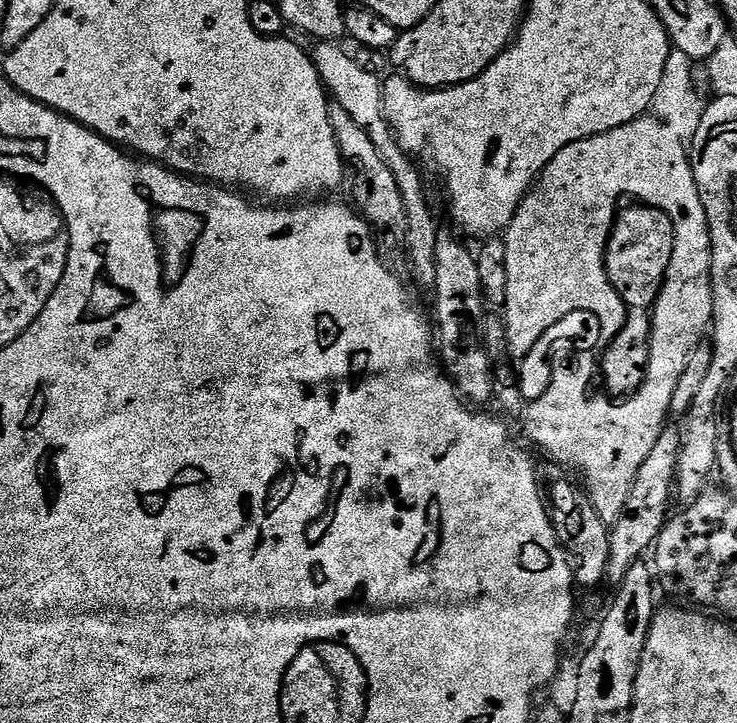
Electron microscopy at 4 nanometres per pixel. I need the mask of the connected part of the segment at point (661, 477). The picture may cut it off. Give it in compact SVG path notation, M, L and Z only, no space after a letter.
M666 426L654 444L650 456L642 462L638 477L627 498L626 508L621 518L611 527L610 556L607 566L607 581L618 586L625 580L625 576L632 565L641 561L641 556L655 545L661 530L667 524L670 511L668 506L674 498L677 462L680 458L683 435L673 426Z

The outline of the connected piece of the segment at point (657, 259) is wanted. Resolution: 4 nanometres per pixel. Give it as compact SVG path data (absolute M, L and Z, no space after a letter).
M632 204L618 213L616 224L607 248L607 276L631 309L618 335L605 347L600 362L600 372L606 382L607 393L614 398L627 398L644 384L645 370L649 364L649 342L652 334L651 309L667 276L670 258L673 256L673 224L666 213L648 205Z

